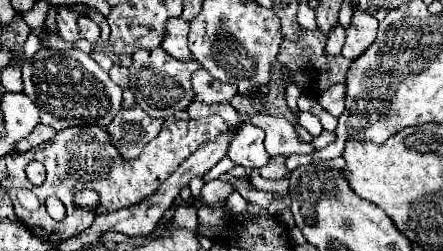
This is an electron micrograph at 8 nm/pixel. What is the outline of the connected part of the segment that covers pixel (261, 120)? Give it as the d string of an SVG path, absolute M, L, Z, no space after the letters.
M254 115L250 123L262 127L266 131L266 151L270 157L276 155L292 155L292 153L302 153L310 155L316 151L312 143L300 141L296 129L286 121L286 117L270 117L270 115Z

